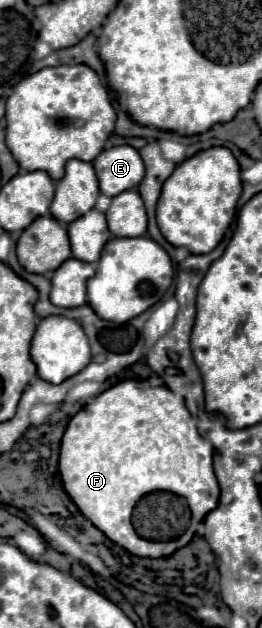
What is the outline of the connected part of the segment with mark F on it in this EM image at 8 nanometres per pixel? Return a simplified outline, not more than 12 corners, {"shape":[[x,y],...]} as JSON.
{"shape":[[123,380],[63,434],[77,508],[141,558],[219,502],[183,396]]}

